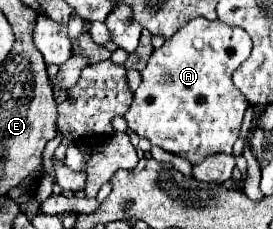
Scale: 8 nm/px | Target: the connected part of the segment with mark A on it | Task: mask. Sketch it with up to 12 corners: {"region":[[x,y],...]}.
{"region":[[192,19],[124,119],[168,153],[232,153],[250,35]]}

